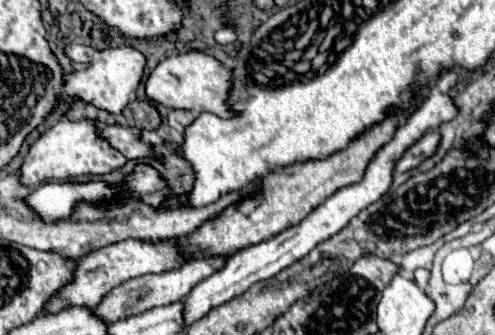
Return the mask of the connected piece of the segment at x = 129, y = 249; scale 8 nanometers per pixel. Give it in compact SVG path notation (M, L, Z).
M140 240L116 242L112 246L106 246L98 252L88 254L86 258L76 260L72 280L68 280L68 284L64 284L64 288L60 288L60 292L54 292L48 298L40 316L56 314L56 312L62 312L62 310L72 308L72 306L94 308L104 298L104 294L110 292L114 286L118 286L130 278L144 276L144 274L152 274L152 272L158 274L158 272L166 272L172 268L180 268L182 262L184 260L178 254L176 244L170 244L170 242L158 242L158 244L148 244L148 242L140 242Z

